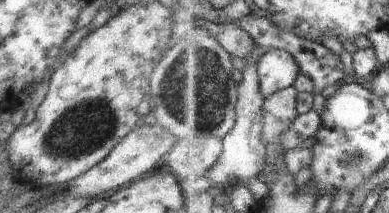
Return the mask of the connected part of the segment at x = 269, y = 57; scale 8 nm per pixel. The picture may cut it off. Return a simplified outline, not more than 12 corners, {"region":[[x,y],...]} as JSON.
{"region":[[269,48],[258,67],[266,98],[303,73],[296,56]]}

